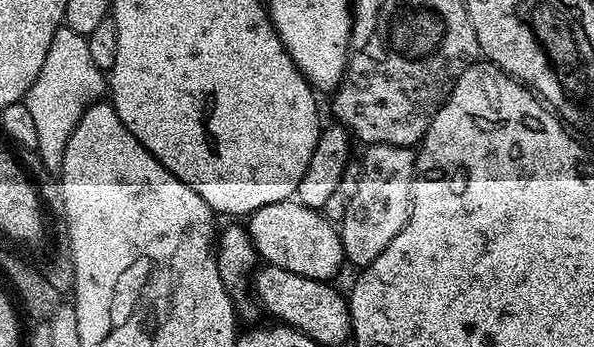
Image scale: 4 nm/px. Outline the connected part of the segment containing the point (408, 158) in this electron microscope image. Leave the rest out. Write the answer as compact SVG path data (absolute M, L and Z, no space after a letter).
M370 144L361 157L361 180L357 192L346 199L347 211L343 214L343 223L337 229L343 245L343 256L355 268L373 264L385 248L389 248L393 236L405 228L411 211L411 189L415 179L416 151L409 146L397 144Z

